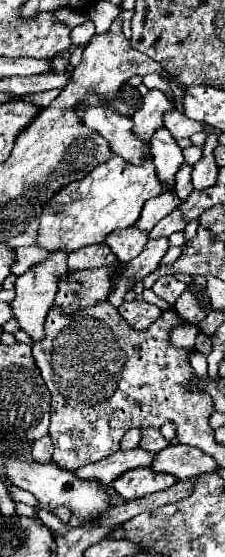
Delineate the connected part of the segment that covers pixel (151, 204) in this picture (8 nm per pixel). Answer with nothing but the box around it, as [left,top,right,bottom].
[135,192,181,232]

